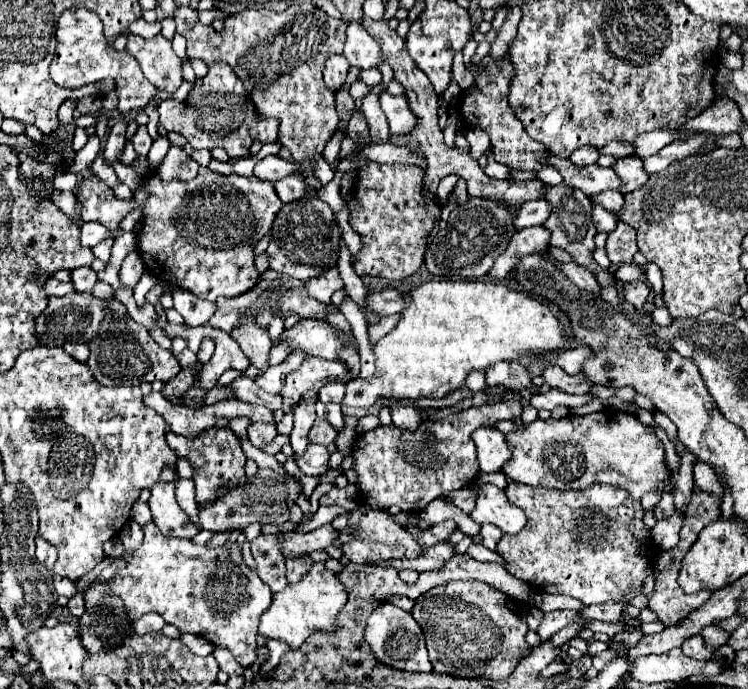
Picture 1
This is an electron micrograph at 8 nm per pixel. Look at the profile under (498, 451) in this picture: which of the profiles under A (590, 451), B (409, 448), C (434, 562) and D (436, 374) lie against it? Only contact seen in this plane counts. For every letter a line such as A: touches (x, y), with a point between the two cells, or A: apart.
A: touches (511, 453)
B: touches (475, 445)
C: apart
D: apart

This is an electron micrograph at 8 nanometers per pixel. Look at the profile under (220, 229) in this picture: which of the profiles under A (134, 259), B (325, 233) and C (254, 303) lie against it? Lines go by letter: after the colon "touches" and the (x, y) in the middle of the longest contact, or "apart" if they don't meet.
A: touches (142, 257)
B: touches (275, 217)
C: touches (239, 293)

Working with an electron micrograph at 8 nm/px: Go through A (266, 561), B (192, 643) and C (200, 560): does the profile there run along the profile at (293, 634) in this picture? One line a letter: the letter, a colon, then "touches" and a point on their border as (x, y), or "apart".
A: touches (281, 589)
B: apart
C: touches (264, 612)

